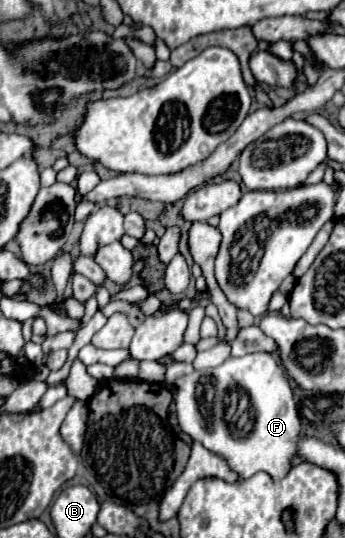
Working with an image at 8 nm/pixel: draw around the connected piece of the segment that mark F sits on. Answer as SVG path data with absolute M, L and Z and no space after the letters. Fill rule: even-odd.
M254 352L240 358L230 356L218 368L194 370L192 374L186 374L172 384L172 394L182 432L186 432L192 440L202 442L214 454L222 456L230 464L230 468L238 472L240 478L250 478L260 470L272 474L272 478L282 478L284 474L288 474L290 458L294 454L300 432L300 418L292 388L284 376L284 368L272 354ZM230 386L232 390L228 390ZM248 398L252 406L248 406ZM232 434L246 436L234 438Z

